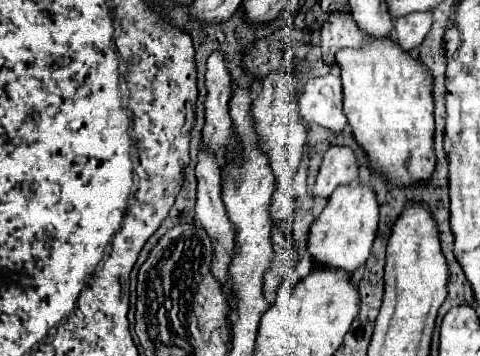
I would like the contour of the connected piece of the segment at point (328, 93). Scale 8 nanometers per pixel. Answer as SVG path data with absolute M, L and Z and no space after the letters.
M327 74L309 80L299 96L299 114L305 122L323 126L337 136L343 134L347 118L343 114L341 78L337 74Z

